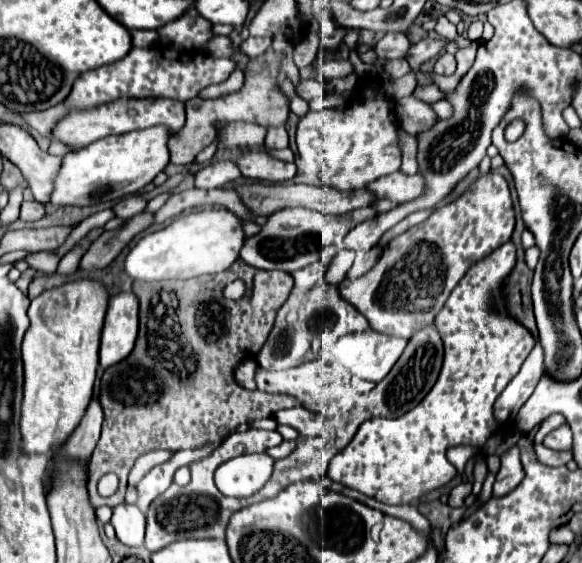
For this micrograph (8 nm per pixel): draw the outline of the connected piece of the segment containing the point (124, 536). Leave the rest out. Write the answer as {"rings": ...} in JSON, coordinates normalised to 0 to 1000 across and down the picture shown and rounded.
{"rings":[[[227,895],[196,899],[192,934],[199,941],[199,956],[216,970],[244,970],[247,963],[247,913]]]}

